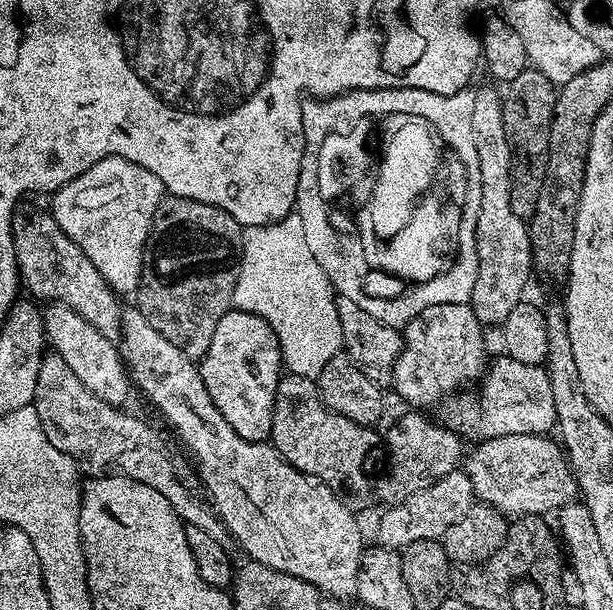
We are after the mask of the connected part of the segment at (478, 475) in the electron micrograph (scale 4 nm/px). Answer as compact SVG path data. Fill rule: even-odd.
M506 435L476 442L472 446L475 448L472 449L471 456L469 451L465 459L465 470L475 490L476 500L488 503L508 517L546 516L547 511L555 513L559 507L576 502L579 485L575 482L575 472L571 470L562 446L552 439L541 435Z

